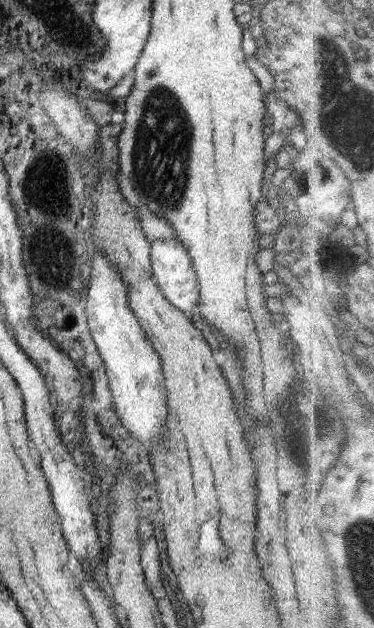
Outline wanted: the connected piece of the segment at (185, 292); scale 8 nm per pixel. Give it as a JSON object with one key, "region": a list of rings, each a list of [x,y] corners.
{"region":[[[176,238],[151,240],[150,260],[152,263],[152,272],[154,280],[161,288],[162,294],[167,301],[188,318],[200,315],[198,301],[200,289],[198,286],[198,277],[192,268],[192,260],[185,246]]]}

